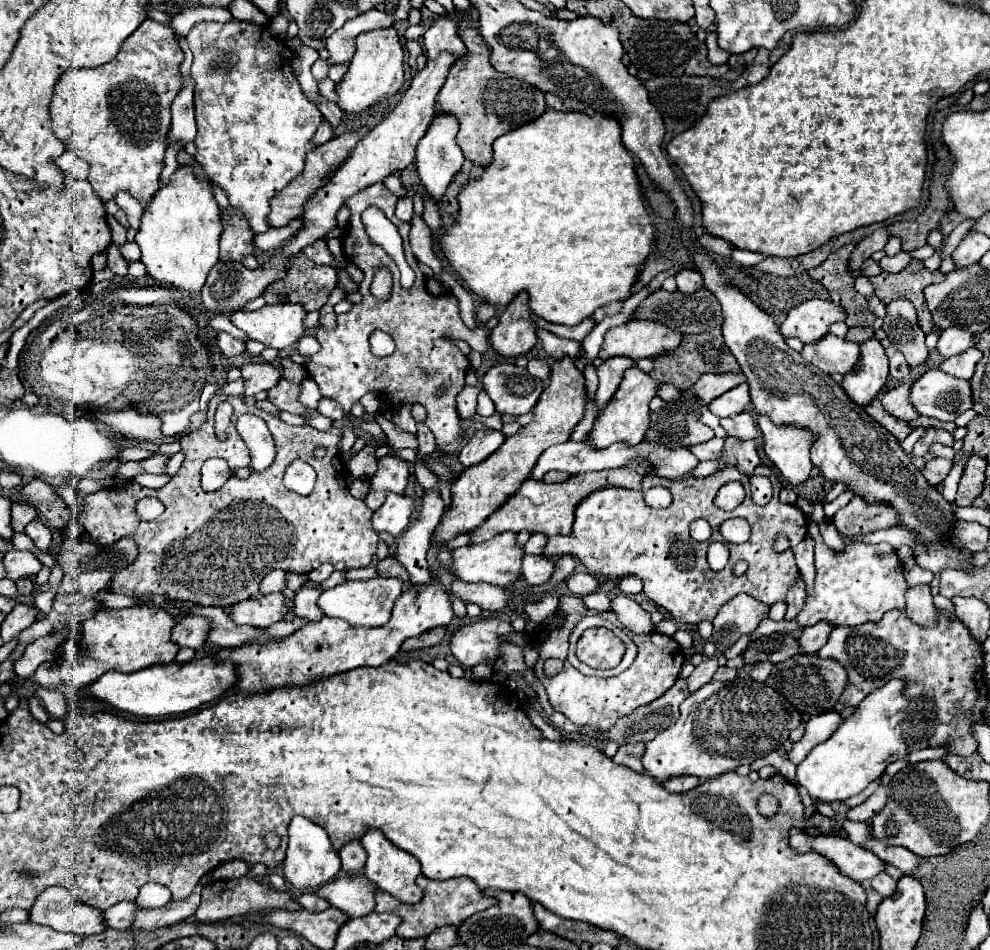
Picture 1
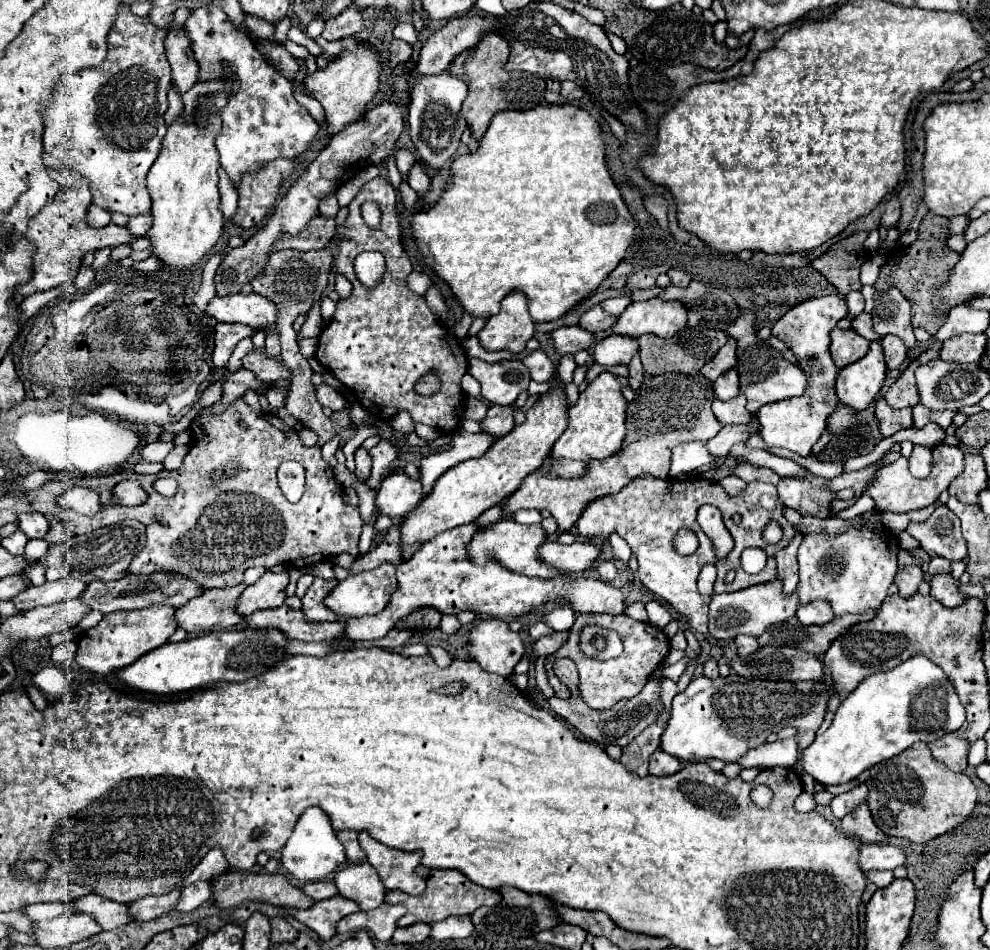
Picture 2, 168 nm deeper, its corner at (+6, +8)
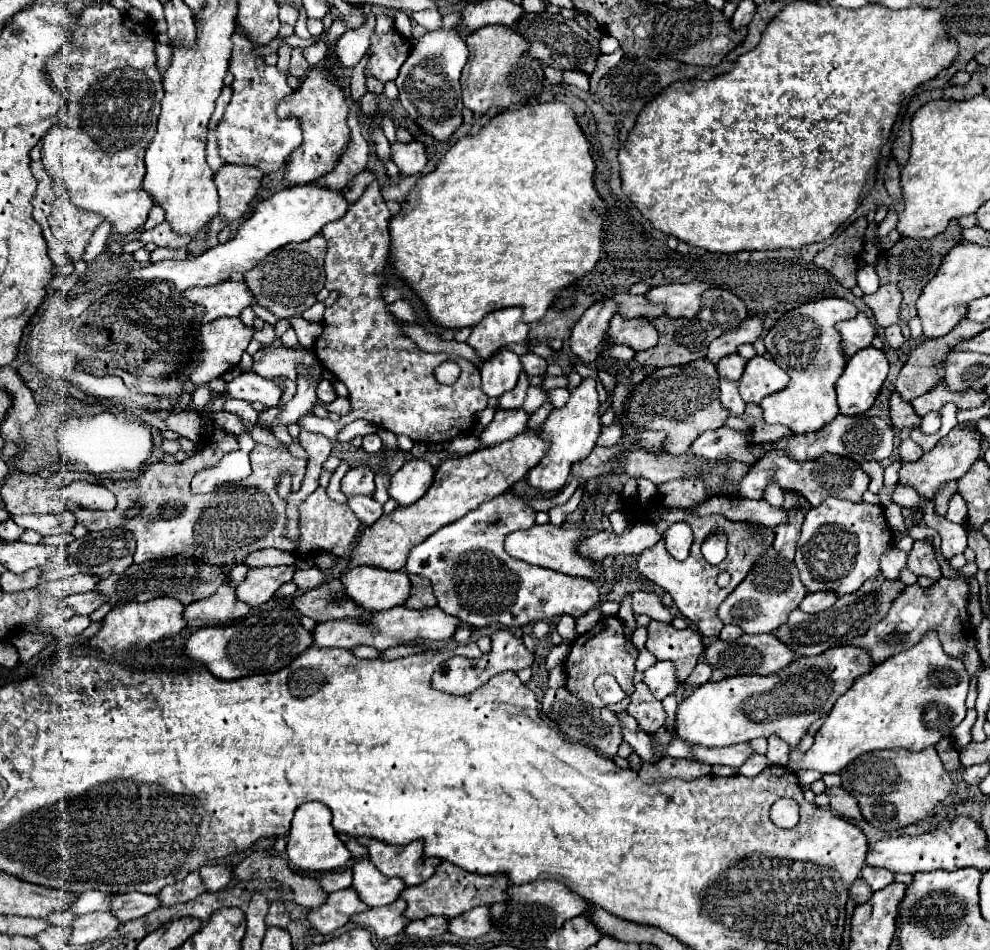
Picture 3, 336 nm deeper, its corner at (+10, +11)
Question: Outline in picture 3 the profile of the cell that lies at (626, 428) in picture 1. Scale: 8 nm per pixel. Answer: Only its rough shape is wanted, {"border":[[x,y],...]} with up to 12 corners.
{"border":[[596,380],[542,424],[550,450],[526,482],[560,490],[600,438]]}

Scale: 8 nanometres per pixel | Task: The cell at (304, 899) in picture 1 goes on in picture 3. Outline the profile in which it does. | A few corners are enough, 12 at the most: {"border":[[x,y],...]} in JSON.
{"border":[[352,870],[326,872],[320,886],[326,894],[352,884]]}

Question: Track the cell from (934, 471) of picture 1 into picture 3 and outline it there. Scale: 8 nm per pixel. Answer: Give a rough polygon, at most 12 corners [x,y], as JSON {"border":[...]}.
{"border":[[910,438],[900,444],[900,458],[920,460],[924,450]]}

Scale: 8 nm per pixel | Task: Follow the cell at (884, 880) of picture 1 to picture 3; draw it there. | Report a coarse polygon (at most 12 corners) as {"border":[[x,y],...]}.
{"border":[[862,868],[862,878],[872,890],[894,882],[894,874],[884,868]]}

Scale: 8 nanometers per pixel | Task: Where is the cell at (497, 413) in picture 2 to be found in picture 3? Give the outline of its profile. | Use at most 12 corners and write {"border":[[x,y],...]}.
{"border":[[528,374],[500,396],[498,410],[518,410],[526,398]]}

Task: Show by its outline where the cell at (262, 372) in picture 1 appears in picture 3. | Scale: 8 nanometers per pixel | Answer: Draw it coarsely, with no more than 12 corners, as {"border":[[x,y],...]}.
{"border":[[260,348],[252,372],[296,380],[296,364],[312,366],[308,348]]}

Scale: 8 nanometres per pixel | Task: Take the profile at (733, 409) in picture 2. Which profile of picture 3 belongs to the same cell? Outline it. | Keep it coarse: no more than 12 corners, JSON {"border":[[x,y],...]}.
{"border":[[720,380],[720,402],[730,416],[744,414],[738,384]]}

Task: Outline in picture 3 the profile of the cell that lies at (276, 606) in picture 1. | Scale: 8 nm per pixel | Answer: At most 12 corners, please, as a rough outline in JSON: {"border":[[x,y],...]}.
{"border":[[294,566],[250,568],[236,588],[252,608],[272,600]]}

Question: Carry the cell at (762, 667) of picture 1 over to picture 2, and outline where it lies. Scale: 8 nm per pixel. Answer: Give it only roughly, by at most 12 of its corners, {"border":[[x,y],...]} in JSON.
{"border":[[736,635],[738,655],[746,657],[758,649],[750,635]]}

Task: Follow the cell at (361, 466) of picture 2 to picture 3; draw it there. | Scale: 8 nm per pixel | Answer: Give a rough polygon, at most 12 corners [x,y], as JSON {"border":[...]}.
{"border":[[356,466],[342,478],[342,492],[374,494],[374,472]]}

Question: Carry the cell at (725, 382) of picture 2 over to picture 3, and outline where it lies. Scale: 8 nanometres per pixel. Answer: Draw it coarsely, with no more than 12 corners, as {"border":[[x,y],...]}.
{"border":[[740,354],[716,364],[720,378],[738,382],[746,360]]}

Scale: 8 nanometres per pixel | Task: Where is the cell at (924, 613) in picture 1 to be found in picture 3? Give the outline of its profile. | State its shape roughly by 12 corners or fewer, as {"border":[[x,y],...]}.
{"border":[[892,548],[880,558],[882,576],[898,580],[908,552]]}

